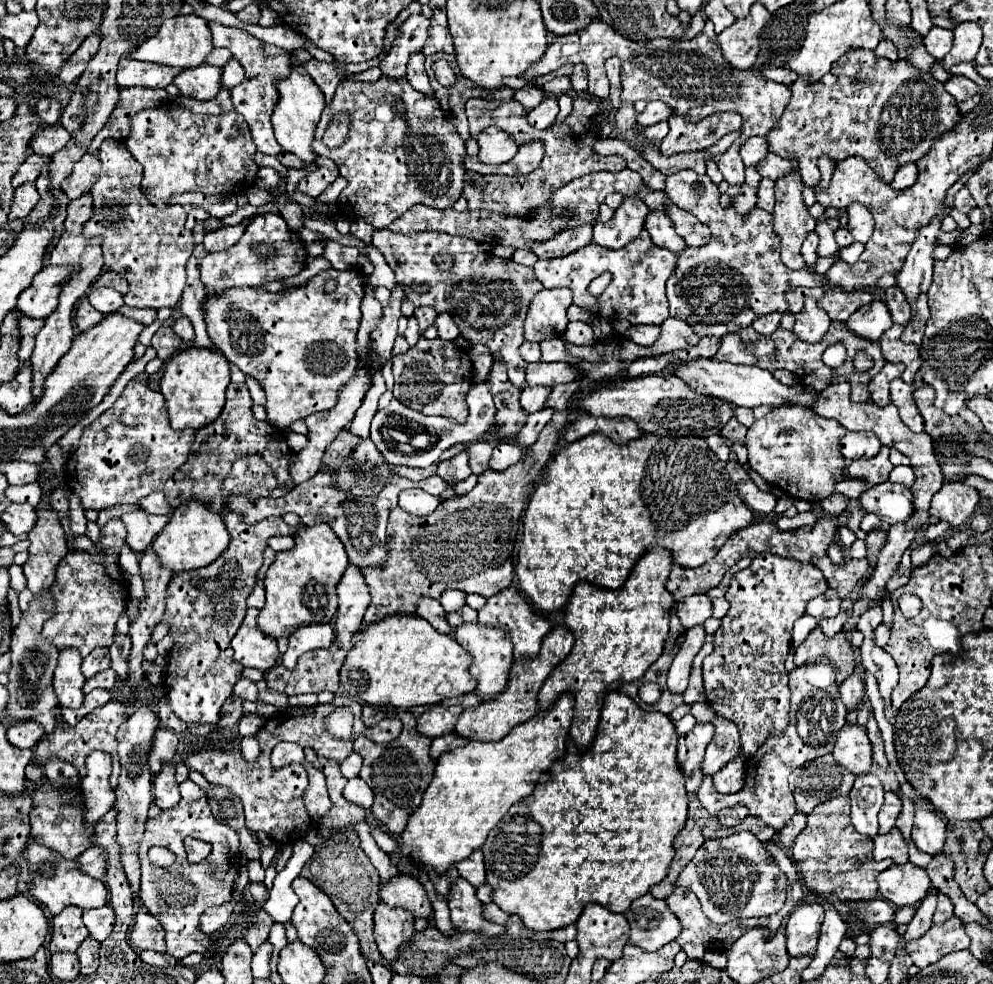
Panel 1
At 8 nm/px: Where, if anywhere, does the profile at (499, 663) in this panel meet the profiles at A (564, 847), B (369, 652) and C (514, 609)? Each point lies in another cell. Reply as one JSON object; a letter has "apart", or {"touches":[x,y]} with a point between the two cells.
{"A":"apart","B":{"touches":[470,660]},"C":{"touches":[506,630]}}

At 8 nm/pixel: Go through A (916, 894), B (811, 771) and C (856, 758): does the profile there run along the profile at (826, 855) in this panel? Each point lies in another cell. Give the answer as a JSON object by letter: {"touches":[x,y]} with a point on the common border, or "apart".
{"A":{"touches":[877,880]},"B":{"touches":[824,801]},"C":"apart"}

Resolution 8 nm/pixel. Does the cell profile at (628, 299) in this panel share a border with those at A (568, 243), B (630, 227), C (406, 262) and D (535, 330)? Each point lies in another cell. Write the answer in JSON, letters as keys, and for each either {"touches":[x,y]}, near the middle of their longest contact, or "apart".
{"A":{"touches":[566,255]},"B":{"touches":[617,248]},"C":{"touches":[536,277]},"D":{"touches":[563,287]}}

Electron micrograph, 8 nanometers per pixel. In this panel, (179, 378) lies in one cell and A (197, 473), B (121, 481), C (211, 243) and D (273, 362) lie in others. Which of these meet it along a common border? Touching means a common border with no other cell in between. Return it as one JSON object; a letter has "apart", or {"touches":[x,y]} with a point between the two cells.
{"A":{"touches":[220,411]},"B":{"touches":[168,414]},"C":"apart","D":{"touches":[222,354]}}

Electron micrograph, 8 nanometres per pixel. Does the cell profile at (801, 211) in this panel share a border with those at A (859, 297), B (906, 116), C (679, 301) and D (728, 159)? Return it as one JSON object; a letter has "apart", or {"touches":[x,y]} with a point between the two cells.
{"A":"apart","B":{"touches":[797,171]},"C":{"touches":[779,248]},"D":"apart"}

